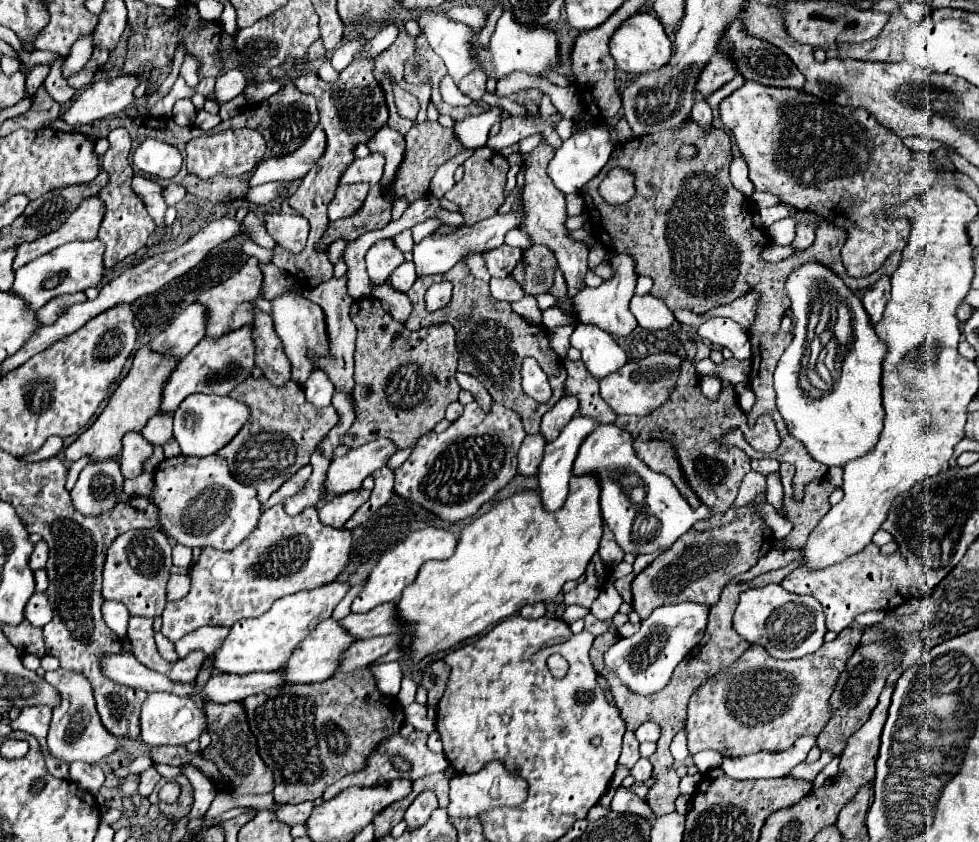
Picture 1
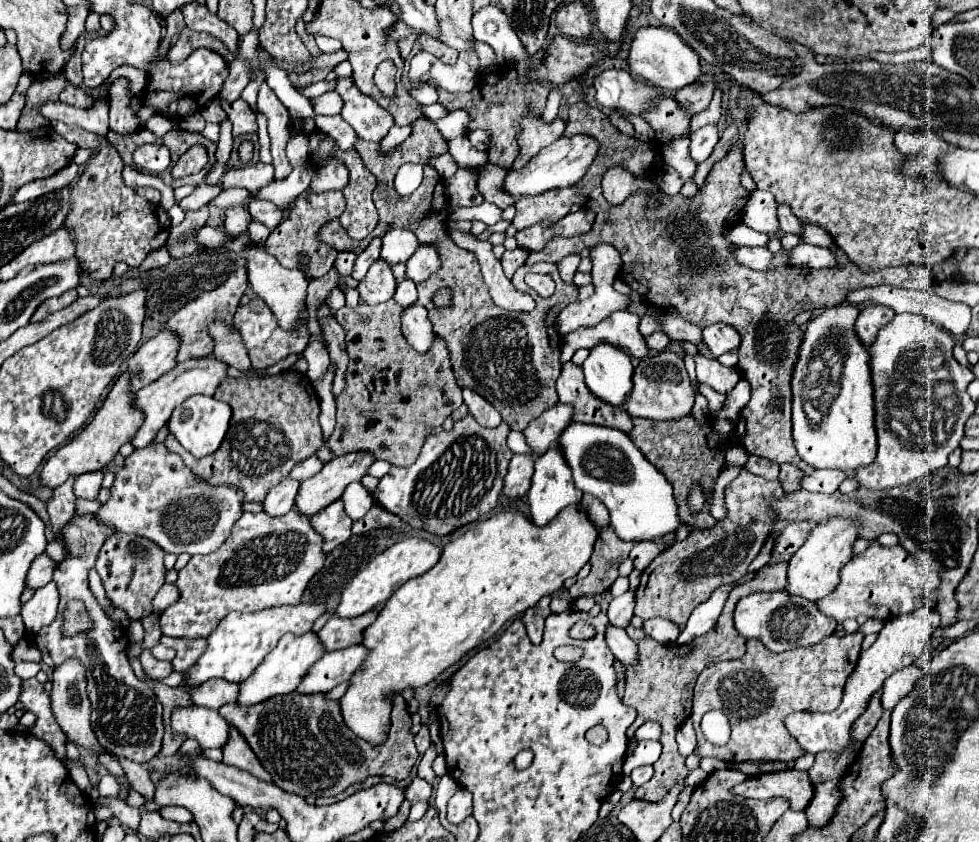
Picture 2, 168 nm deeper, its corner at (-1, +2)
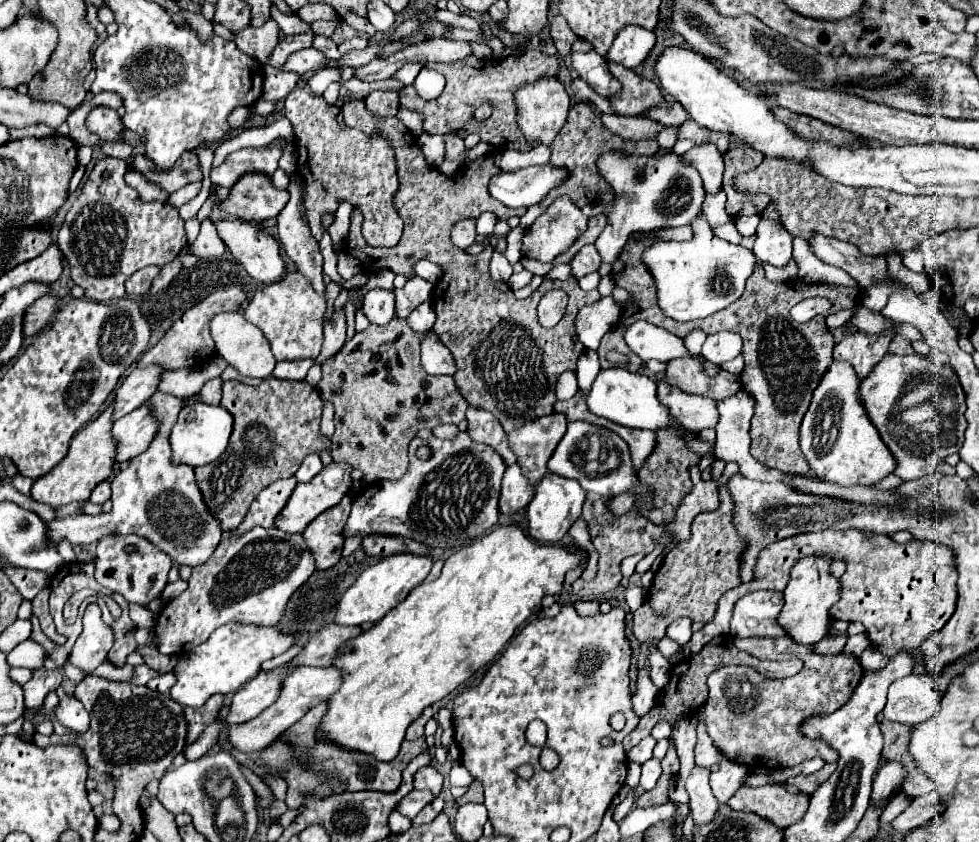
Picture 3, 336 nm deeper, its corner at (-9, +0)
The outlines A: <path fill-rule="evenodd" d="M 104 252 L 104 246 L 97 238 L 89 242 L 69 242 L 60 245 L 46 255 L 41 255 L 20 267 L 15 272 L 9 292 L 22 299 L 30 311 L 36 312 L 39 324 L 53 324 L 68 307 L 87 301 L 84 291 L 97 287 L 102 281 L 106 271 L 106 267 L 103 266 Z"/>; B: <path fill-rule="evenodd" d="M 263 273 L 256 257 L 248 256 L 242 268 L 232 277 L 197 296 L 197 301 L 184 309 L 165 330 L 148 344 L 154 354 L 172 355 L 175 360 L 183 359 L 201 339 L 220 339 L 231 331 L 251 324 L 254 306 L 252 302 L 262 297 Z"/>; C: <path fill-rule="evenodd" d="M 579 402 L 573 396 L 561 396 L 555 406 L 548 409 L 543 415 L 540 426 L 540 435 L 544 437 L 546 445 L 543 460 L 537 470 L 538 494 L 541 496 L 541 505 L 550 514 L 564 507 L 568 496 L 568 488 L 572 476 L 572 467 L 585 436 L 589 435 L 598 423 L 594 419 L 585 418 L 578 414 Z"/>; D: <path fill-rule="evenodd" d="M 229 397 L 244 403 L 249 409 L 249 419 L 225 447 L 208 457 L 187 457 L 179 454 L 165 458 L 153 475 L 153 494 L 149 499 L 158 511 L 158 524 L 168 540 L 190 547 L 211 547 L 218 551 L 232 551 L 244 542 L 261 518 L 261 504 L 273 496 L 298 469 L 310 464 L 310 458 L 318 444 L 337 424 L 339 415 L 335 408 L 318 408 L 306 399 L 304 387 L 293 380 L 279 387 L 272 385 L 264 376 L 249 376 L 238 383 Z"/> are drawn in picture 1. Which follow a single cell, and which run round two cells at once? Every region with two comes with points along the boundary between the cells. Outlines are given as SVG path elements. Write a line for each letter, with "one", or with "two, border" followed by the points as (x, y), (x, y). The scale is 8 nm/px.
A: two, border (83, 292), (60, 294), (55, 298), (51, 298), (39, 310), (35, 311)
B: two, border (195, 302), (200, 304), (205, 310), (204, 337)
C: two, border (577, 414), (553, 440), (546, 443)
D: two, border (216, 455), (225, 460), (228, 472), (234, 478), (256, 491), (256, 498), (261, 503)

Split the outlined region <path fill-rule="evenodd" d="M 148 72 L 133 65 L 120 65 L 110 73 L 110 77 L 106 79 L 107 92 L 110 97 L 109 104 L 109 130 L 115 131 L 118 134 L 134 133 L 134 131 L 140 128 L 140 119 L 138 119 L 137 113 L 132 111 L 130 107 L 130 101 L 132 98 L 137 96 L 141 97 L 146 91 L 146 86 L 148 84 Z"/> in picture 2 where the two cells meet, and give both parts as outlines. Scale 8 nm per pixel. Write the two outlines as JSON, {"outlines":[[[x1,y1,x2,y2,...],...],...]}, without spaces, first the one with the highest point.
{"outlines":[[[120,65,120,67,116,67,116,69,110,73,110,77,106,79,107,92,110,92,110,83,119,79,120,77,125,77,128,79,128,83,130,83,130,90,134,93,134,96,141,97,144,95,144,91,146,91,146,86,148,84,148,72,133,65]],[[120,77,110,83,109,130,118,134,134,133,140,128,140,119,132,111,130,101,135,97,130,90,130,83]]]}

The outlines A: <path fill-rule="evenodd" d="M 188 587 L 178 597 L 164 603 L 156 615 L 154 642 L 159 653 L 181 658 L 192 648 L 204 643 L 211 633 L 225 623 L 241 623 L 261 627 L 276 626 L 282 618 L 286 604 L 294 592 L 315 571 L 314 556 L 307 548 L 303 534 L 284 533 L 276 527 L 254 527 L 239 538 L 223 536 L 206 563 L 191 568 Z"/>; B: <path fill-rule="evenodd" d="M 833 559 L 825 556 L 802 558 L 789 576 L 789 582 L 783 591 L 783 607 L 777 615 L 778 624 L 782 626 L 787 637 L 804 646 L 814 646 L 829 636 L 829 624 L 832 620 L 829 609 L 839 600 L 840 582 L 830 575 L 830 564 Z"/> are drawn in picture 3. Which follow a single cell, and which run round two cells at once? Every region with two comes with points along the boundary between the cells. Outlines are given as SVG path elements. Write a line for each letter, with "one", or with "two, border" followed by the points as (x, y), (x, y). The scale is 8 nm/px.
A: one
B: one

